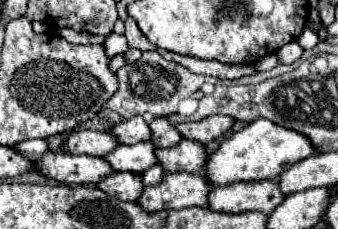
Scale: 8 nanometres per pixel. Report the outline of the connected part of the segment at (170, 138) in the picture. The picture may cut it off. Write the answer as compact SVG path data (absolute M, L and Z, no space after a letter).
M153 118L149 122L149 128L151 128L151 144L157 148L175 146L181 140L179 132L171 126L167 118Z

